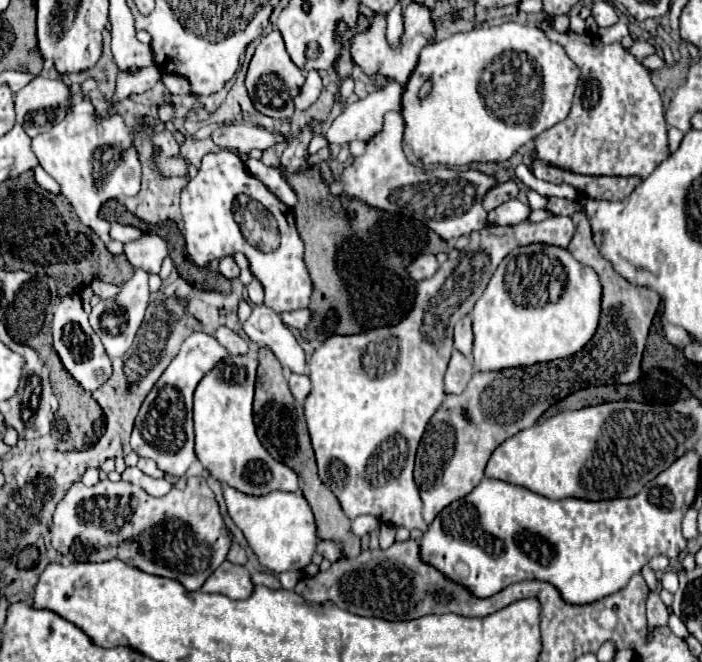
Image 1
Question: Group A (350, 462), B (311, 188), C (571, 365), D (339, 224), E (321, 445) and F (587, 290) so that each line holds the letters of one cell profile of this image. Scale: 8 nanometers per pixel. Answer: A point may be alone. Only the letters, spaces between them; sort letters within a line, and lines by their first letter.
A E
B D
C
F

